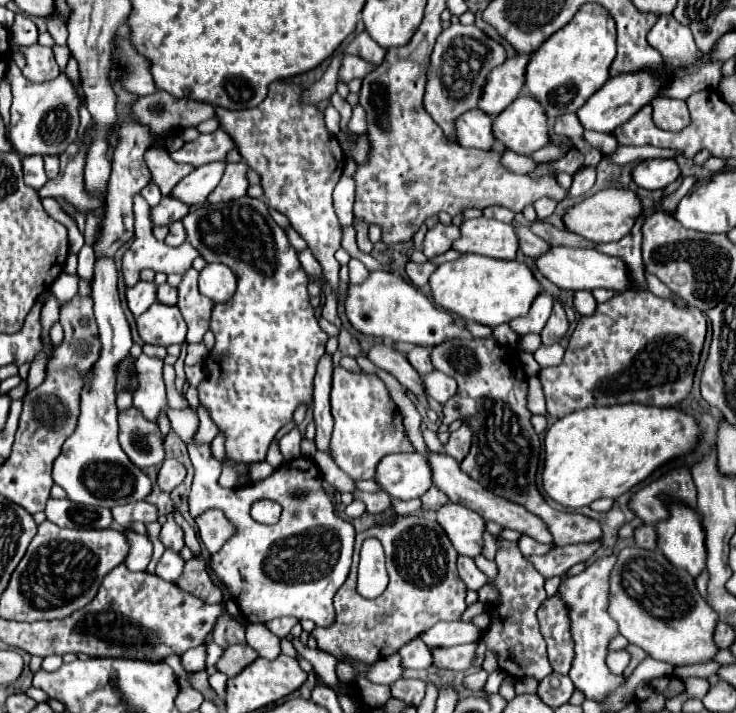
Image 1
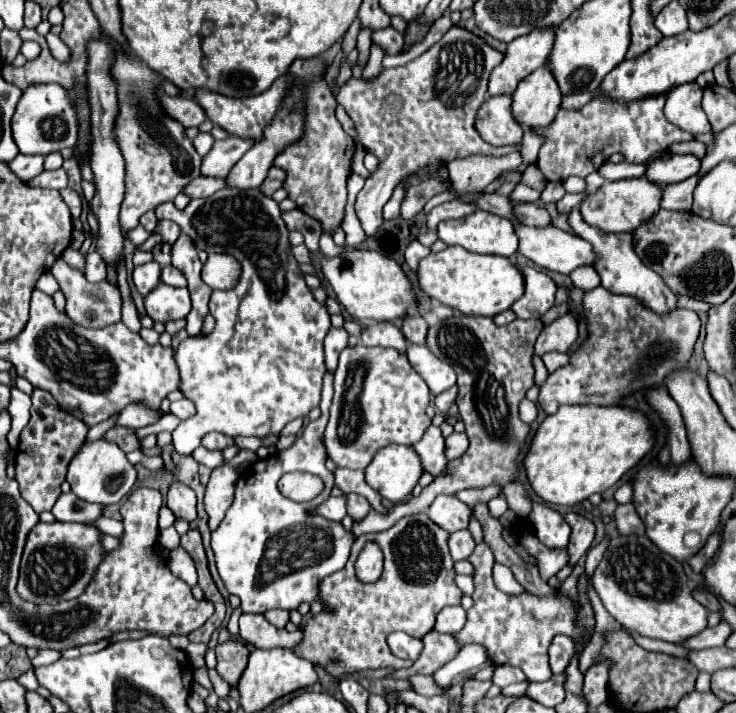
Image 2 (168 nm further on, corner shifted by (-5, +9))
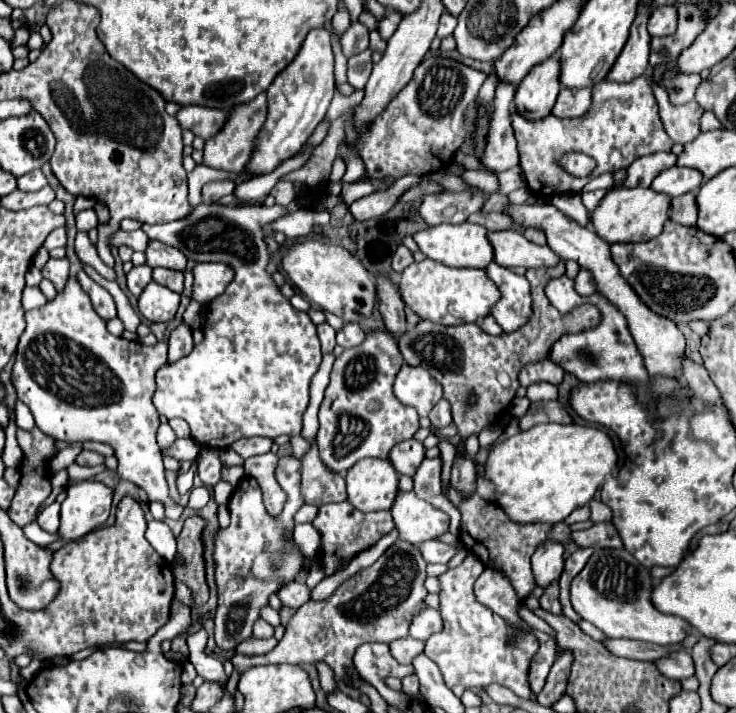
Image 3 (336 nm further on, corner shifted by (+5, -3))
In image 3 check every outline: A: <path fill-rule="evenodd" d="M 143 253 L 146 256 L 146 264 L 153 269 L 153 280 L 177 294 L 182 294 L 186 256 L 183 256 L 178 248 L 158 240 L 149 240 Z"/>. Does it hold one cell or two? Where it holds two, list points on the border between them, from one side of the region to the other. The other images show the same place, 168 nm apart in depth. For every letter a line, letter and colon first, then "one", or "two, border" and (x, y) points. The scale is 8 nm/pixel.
A: two, border (152, 268), (154, 266), (162, 266), (183, 271)

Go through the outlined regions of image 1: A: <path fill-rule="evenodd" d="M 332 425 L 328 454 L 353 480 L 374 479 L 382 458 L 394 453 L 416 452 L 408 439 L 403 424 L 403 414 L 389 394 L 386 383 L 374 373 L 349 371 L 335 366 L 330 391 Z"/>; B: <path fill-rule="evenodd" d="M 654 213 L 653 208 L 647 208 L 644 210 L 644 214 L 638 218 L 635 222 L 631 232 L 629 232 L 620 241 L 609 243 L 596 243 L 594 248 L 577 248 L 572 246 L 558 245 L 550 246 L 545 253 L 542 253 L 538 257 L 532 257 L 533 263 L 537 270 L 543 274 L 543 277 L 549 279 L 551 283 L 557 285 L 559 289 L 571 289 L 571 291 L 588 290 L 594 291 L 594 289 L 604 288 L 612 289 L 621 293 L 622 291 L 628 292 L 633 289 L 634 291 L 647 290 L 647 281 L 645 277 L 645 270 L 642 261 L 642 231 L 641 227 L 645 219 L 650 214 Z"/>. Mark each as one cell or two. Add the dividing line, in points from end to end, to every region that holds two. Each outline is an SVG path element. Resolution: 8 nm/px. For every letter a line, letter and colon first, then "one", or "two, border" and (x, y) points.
A: one
B: two, border (594, 247), (598, 252), (616, 256), (623, 263), (626, 267), (627, 280), (633, 288)

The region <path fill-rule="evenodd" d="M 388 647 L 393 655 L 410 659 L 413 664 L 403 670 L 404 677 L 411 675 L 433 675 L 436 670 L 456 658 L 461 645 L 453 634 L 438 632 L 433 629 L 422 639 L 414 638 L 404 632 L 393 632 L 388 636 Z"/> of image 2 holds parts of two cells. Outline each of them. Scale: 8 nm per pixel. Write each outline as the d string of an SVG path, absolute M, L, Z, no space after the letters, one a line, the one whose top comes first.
M435 629L423 636L421 643L424 643L424 647L421 649L420 657L403 670L404 677L433 675L436 670L443 668L445 664L456 658L461 649L459 640L456 640L453 634L438 632Z
M401 631L393 632L392 635L388 636L387 641L393 655L402 659L410 659L410 661L417 660L417 657L420 657L421 649L424 647L421 639L414 638Z

